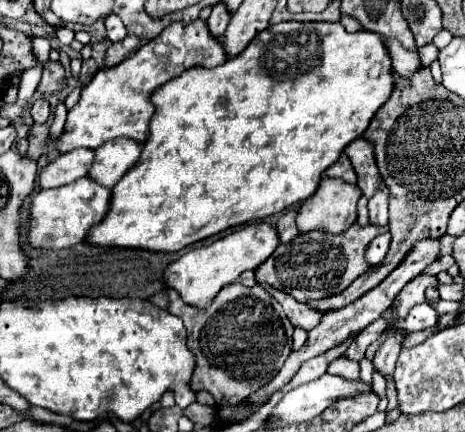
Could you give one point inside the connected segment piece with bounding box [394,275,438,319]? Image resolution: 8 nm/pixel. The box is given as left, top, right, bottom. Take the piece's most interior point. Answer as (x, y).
(413, 293)

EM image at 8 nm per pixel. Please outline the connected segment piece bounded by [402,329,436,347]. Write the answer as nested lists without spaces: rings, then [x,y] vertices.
[[[424,329],[424,331],[418,331],[418,333],[408,333],[402,341],[402,347],[414,347],[414,345],[420,345],[426,337],[434,335],[436,329]]]

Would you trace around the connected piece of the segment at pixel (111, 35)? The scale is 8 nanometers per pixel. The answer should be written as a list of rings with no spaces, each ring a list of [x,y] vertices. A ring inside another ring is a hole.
[[[110,15],[106,19],[106,31],[108,31],[108,39],[112,43],[116,43],[116,41],[126,37],[126,27],[124,27],[124,23],[122,23],[122,19],[118,15]]]

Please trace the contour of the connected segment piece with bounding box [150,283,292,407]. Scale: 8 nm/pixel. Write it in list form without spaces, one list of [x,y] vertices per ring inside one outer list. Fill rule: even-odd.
[[[242,283],[226,285],[208,309],[196,309],[182,303],[180,295],[164,289],[150,299],[160,309],[170,309],[188,329],[188,347],[196,355],[192,377],[194,391],[208,391],[216,405],[238,405],[252,391],[258,391],[288,359],[292,351],[292,323],[280,303],[260,285],[248,289]]]

